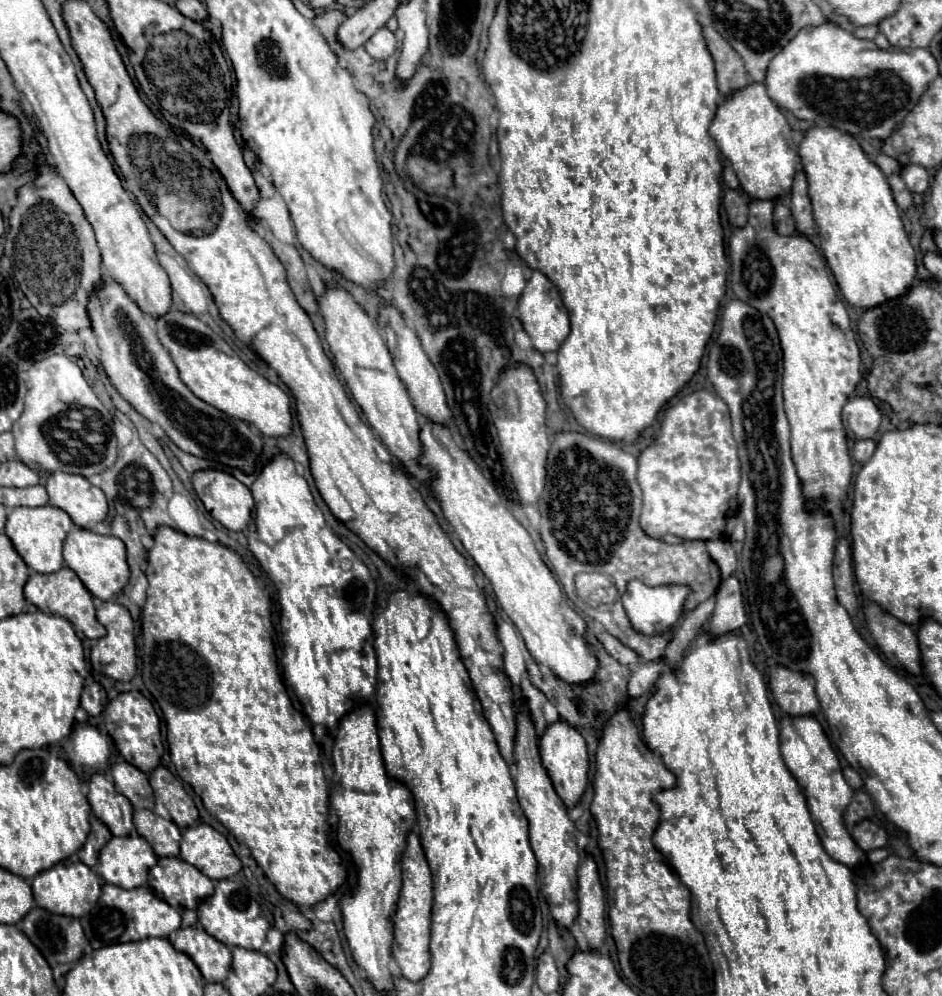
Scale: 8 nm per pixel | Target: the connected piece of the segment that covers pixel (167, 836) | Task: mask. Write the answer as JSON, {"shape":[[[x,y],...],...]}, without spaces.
{"shape":[[[139,809],[133,813],[133,823],[139,835],[143,835],[151,847],[155,847],[157,857],[177,857],[181,831],[173,821],[155,815],[149,809]]]}

